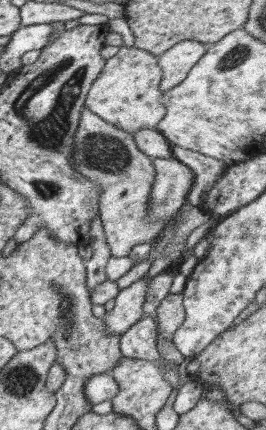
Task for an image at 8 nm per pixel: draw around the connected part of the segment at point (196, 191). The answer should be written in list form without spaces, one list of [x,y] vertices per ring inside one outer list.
[[[171,145],[171,148],[173,157],[192,169],[194,182],[188,193],[187,201],[193,206],[199,206],[229,165],[181,146]]]

